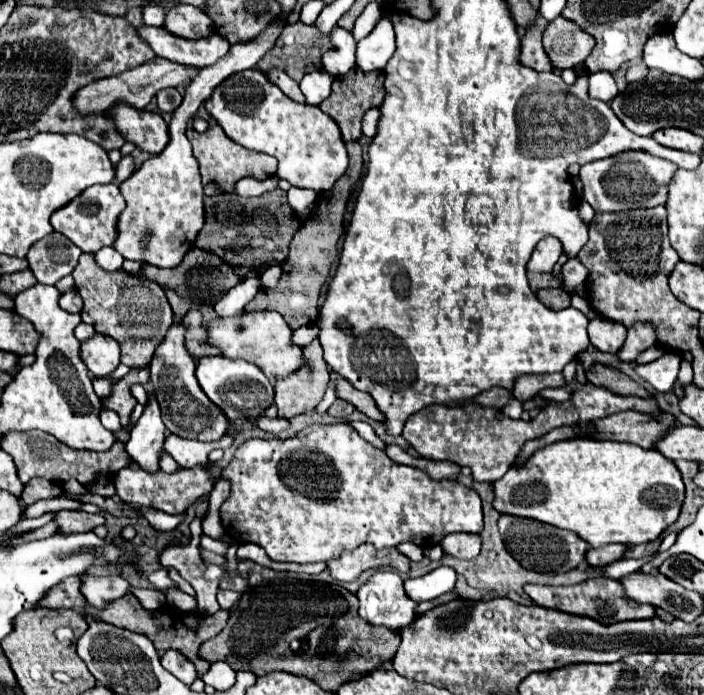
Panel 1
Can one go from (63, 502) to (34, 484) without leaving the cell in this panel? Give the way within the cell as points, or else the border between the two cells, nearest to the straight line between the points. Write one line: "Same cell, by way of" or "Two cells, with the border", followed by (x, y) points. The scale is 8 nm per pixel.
Two cells, with the border (24, 506), (32, 505), (33, 503), (36, 503), (37, 501), (43, 499), (60, 497), (63, 495)

